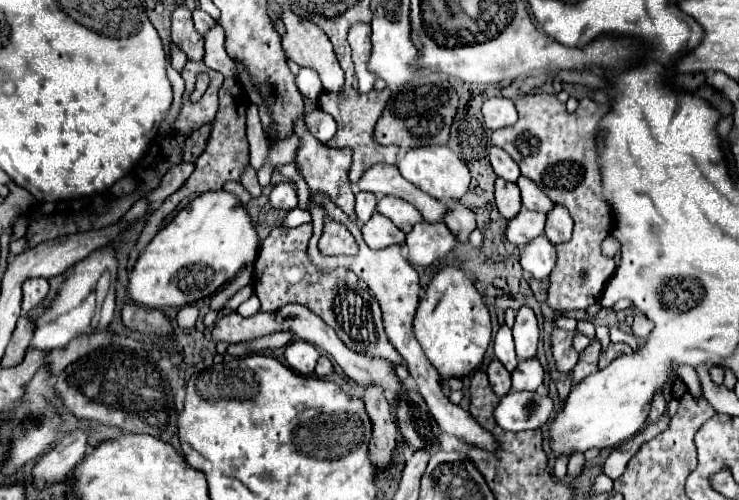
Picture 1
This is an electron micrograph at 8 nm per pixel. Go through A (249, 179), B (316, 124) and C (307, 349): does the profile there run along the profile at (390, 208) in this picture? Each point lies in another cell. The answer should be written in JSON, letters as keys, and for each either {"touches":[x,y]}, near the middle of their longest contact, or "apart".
{"A":"apart","B":"apart","C":"apart"}

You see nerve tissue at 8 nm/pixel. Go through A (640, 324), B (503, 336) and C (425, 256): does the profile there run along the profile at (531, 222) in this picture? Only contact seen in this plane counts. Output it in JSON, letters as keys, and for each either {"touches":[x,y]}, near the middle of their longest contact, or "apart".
{"A":"apart","B":"apart","C":"apart"}

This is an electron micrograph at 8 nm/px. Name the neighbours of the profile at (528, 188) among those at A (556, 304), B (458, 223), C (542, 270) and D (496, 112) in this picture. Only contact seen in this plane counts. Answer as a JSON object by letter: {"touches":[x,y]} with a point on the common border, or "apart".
{"A":{"touches":[539,188]},"B":"apart","C":"apart","D":"apart"}

